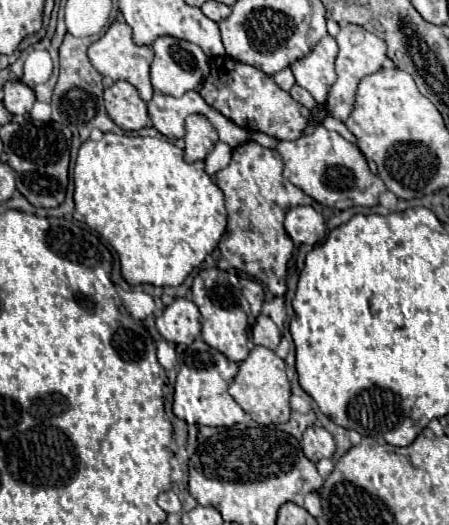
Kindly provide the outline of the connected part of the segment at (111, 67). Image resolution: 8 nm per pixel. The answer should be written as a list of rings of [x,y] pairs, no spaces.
[[[115,21],[107,29],[107,33],[103,37],[99,37],[97,41],[93,41],[89,45],[87,55],[89,55],[91,63],[93,63],[93,67],[101,75],[105,75],[105,77],[109,77],[113,81],[121,81],[121,79],[123,81],[129,81],[131,85],[137,87],[139,97],[143,101],[149,101],[151,99],[153,85],[151,85],[151,77],[149,77],[149,65],[153,61],[153,49],[151,47],[139,47],[139,45],[135,45],[133,39],[131,39],[131,27],[127,23],[117,23]]]

